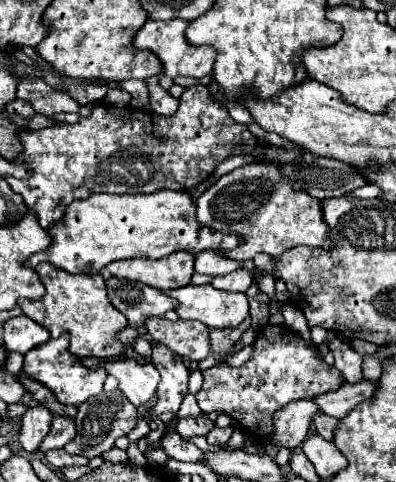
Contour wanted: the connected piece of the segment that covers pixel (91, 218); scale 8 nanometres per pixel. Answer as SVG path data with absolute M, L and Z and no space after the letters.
M159 190L153 194L91 194L87 200L75 200L67 206L61 222L47 230L53 244L27 258L27 266L49 262L71 274L97 274L113 260L127 258L165 258L185 250L199 254L203 250L227 252L243 238L239 234L221 234L199 228L195 200L185 190Z

